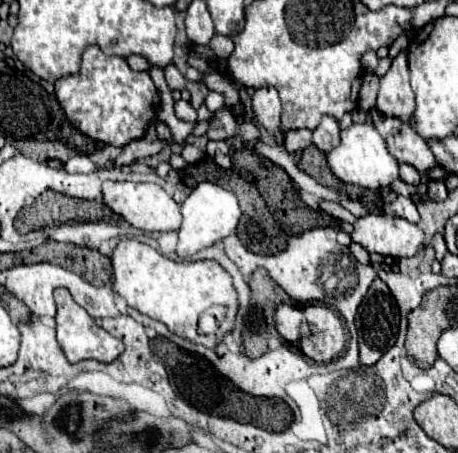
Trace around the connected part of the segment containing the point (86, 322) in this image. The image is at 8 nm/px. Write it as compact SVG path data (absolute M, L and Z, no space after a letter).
M60 287L54 291L54 301L58 307L56 313L56 331L58 331L58 343L66 355L66 359L70 363L78 363L84 359L96 359L102 363L112 363L114 359L118 359L118 355L124 351L124 343L116 337L112 337L108 331L104 331L100 325L96 325L96 321L86 313L84 307L80 307L68 289Z

